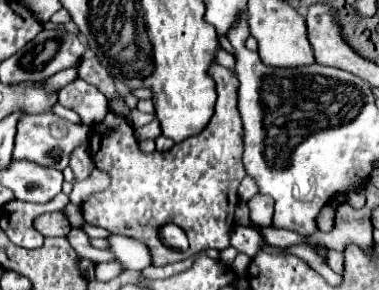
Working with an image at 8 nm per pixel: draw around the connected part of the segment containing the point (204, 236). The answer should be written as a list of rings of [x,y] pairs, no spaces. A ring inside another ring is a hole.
[[[220,65],[210,67],[210,77],[214,79],[216,93],[218,93],[216,113],[212,115],[210,123],[198,135],[174,145],[170,151],[144,153],[140,149],[138,139],[134,137],[134,131],[132,131],[130,123],[126,121],[126,117],[116,115],[116,113],[108,113],[106,121],[94,125],[92,133],[90,133],[92,161],[98,169],[110,173],[112,183],[106,191],[94,193],[88,197],[88,201],[82,205],[82,215],[84,215],[86,223],[90,223],[90,225],[98,225],[98,227],[108,229],[110,233],[128,235],[138,241],[144,241],[144,245],[148,245],[148,249],[152,253],[154,265],[182,261],[208,248],[222,251],[226,247],[230,247],[230,229],[232,229],[234,211],[238,205],[236,189],[238,189],[240,181],[246,177],[246,169],[242,165],[242,121],[240,121],[238,109],[236,109],[238,81],[234,79],[232,71],[228,71]],[[168,221],[172,221],[184,229],[188,241],[190,241],[190,249],[179,252],[174,249],[166,249],[160,243],[158,231]]]

